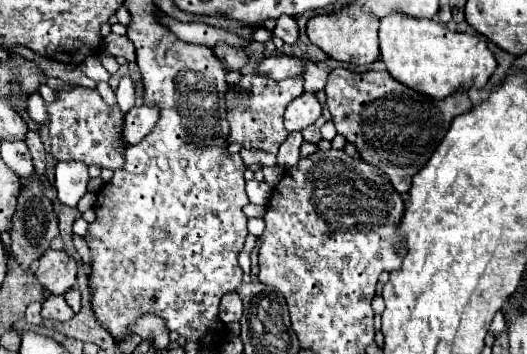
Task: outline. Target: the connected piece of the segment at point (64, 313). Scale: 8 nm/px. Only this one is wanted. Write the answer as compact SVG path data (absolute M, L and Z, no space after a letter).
M50 295L48 301L42 303L42 317L54 321L68 321L74 317L74 313L62 295Z

